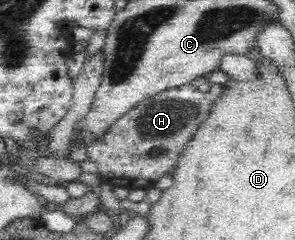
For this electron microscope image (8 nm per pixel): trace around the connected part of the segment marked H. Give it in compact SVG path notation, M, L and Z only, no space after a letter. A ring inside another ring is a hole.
M206 76L195 78L188 84L178 88L168 89L136 104L124 116L121 116L110 128L91 145L87 146L87 156L95 162L101 177L101 183L108 184L112 188L123 187L129 190L147 189L156 184L160 177L169 174L180 152L184 150L184 144L192 138L196 128L204 122L209 107L220 94L220 85L208 82Z

